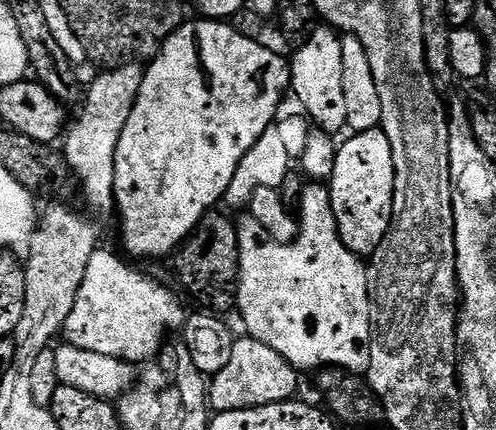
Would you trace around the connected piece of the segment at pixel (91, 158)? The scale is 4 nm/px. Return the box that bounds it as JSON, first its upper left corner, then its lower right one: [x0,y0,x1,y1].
[62,64,144,217]

